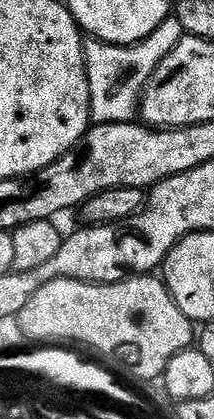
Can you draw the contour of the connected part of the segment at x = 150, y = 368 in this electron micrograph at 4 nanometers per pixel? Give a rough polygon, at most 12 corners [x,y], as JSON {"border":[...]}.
{"border":[[155,275],[54,278],[17,314],[31,343],[80,337],[142,383],[192,344]]}

